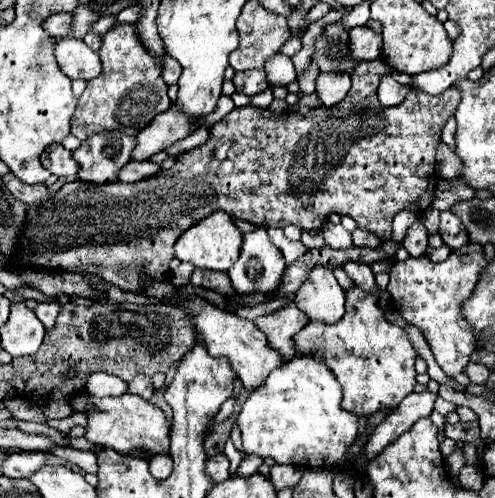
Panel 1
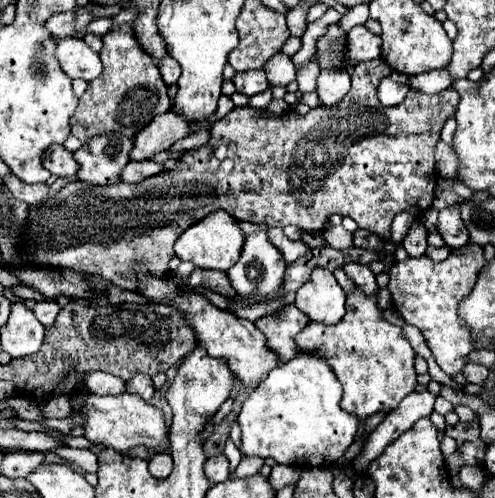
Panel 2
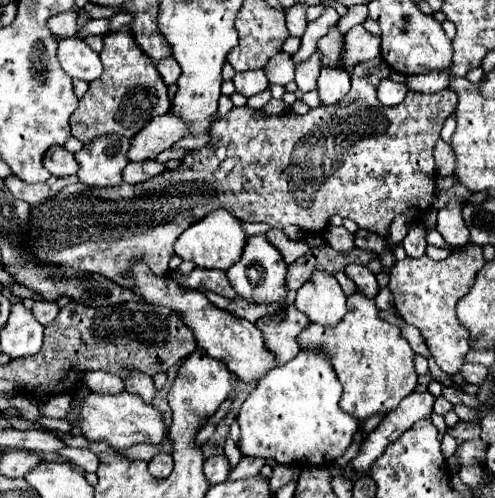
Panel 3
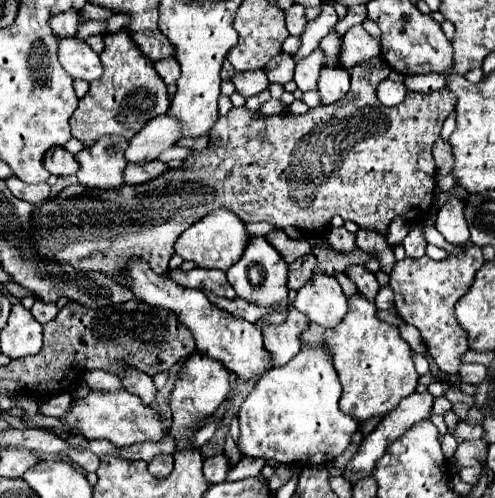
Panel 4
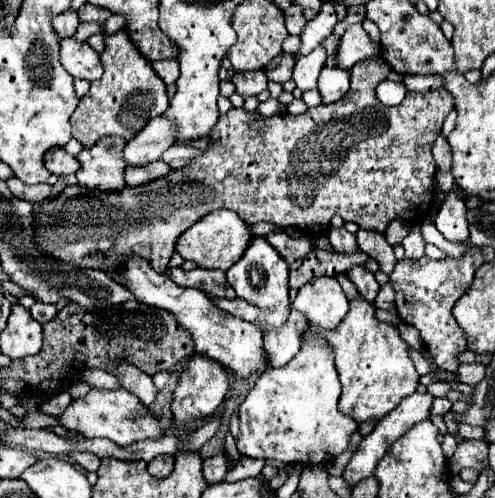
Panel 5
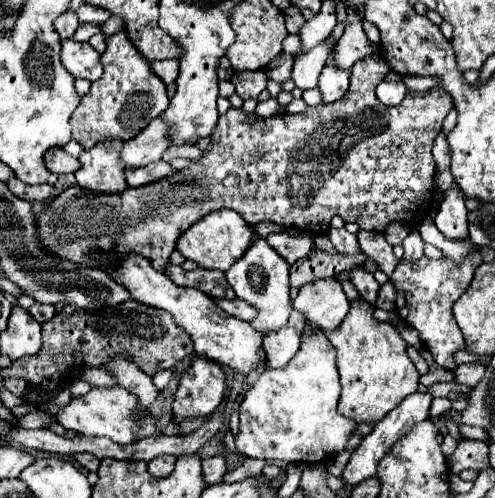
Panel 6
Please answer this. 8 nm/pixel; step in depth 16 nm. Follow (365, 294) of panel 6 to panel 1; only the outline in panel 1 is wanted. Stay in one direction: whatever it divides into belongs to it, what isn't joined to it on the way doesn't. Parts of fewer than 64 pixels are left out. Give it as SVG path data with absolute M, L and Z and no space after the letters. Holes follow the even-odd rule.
M346 262L344 264L344 272L354 280L356 286L360 286L366 294L372 294L378 286L374 280L372 270L366 264L358 264L358 262Z

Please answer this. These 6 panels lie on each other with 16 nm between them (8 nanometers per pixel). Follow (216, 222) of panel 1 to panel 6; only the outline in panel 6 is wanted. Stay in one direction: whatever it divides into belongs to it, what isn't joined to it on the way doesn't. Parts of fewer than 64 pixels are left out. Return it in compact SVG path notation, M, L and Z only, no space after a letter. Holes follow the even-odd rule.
M220 210L220 212L210 212L208 216L198 220L192 228L188 228L180 236L176 248L182 252L184 258L198 262L200 268L226 272L236 260L240 260L244 256L244 252L256 238L258 238L258 234L254 232L254 228L238 212Z

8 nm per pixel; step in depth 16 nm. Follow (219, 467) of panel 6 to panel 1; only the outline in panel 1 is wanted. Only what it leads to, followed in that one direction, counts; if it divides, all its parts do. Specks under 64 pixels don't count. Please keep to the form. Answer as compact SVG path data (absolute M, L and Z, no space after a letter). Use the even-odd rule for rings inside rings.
M218 454L214 458L208 458L206 462L206 472L208 476L212 478L212 482L224 482L230 478L230 472L228 472L228 458L224 454Z

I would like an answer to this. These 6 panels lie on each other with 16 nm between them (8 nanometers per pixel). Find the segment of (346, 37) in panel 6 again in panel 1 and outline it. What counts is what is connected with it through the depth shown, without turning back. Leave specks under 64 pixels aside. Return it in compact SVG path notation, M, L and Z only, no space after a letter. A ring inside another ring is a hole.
M356 26L348 34L350 34L350 42L348 42L350 58L364 62L364 60L374 60L380 56L380 50L382 50L380 34L372 32L366 26Z

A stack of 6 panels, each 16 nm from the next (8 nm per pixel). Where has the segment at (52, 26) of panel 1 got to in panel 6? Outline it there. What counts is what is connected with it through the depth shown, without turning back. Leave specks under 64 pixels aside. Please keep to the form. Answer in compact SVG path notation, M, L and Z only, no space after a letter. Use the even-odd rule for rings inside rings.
M64 12L64 14L58 16L56 22L54 22L54 28L56 28L56 32L58 32L62 38L72 38L78 26L80 26L80 22L78 22L78 18L76 18L74 12Z

